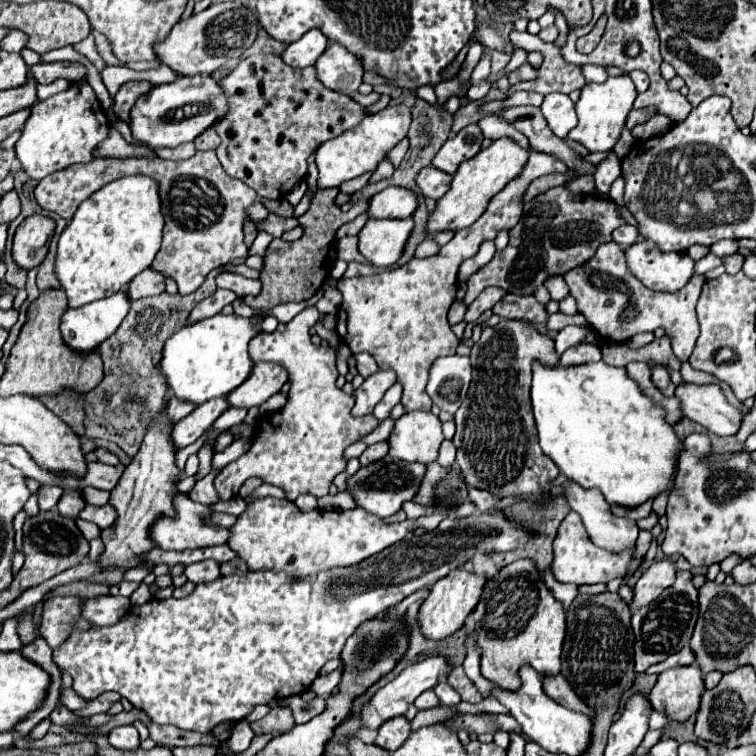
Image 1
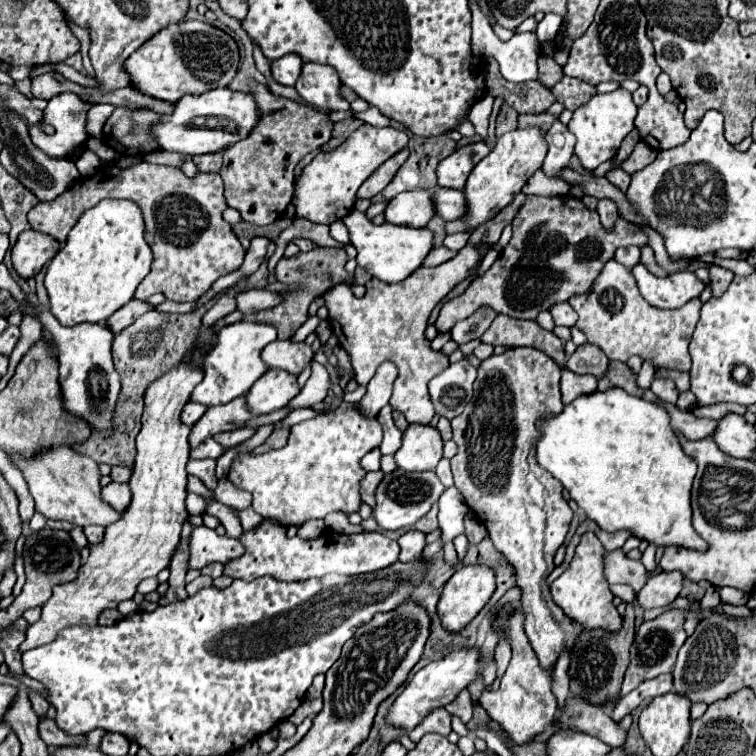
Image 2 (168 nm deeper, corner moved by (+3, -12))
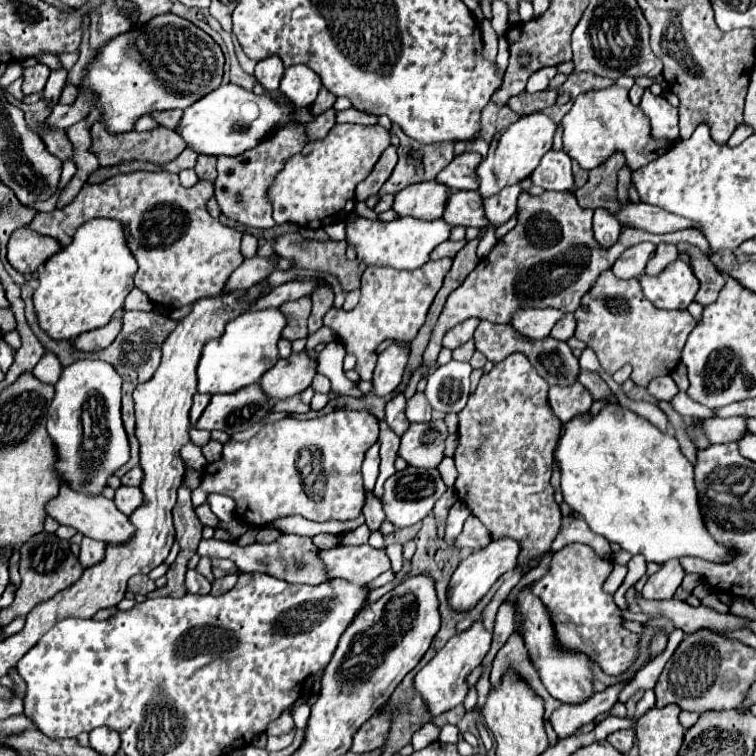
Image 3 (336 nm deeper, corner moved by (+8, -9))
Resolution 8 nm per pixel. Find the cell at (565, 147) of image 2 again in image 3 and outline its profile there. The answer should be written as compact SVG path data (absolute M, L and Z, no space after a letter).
M548 151L536 171L532 173L532 183L546 189L546 191L572 191L574 177L572 177L572 161L564 151Z

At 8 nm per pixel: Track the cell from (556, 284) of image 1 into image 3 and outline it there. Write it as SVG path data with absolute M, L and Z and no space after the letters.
M566 313L564 321L556 323L556 327L552 329L552 337L558 341L568 341L570 337L574 337L574 331L576 331L576 319L572 313Z

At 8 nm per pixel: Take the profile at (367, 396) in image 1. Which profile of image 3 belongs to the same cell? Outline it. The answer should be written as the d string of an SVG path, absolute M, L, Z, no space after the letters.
M392 343L380 357L378 357L378 365L374 371L374 395L388 395L392 393L400 381L402 381L402 373L408 365L408 349L404 349L400 343Z

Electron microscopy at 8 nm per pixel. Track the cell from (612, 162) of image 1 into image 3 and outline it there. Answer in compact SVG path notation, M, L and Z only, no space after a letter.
M600 209L594 211L594 235L602 249L612 247L618 241L620 231L622 231L622 227L616 217L608 217L608 213L604 213Z

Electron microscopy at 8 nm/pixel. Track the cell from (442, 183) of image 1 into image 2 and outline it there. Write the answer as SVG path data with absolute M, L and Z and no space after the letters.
M437 188L433 192L433 206L443 220L457 220L461 218L461 212L465 212L465 196L461 190Z

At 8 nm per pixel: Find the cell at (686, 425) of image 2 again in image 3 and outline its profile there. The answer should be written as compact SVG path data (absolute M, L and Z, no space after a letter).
M712 417L712 419L704 419L704 431L708 433L708 439L712 443L732 443L742 439L748 427L744 417L730 417L730 419Z

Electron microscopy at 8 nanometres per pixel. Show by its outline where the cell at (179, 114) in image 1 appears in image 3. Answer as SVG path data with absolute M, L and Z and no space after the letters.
M220 85L216 91L208 93L188 109L184 109L182 123L178 127L178 135L184 137L188 147L196 149L202 155L228 155L236 157L252 147L256 147L262 139L274 133L278 127L298 123L294 117L294 103L280 95L256 95L238 85Z

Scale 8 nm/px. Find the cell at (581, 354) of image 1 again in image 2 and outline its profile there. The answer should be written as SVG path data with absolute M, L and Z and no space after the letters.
M569 368L561 370L561 394L563 394L563 404L569 404L569 400L577 398L579 394L593 392L597 388L595 376L589 374L575 374Z

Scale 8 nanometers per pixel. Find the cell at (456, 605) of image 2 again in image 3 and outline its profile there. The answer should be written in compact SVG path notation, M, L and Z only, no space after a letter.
M500 537L500 539L494 539L488 547L484 549L478 549L474 553L470 553L466 559L460 561L458 569L454 571L452 579L450 579L450 605L452 609L456 611L468 611L472 609L486 593L488 589L498 581L498 577L502 577L504 573L512 571L518 563L518 553L520 553L520 543L510 539L510 537Z

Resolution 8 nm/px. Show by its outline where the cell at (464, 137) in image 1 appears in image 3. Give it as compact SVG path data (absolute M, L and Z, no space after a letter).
M466 151L458 157L452 159L452 163L448 167L444 167L440 171L440 175L436 179L440 179L444 185L468 185L468 187L450 187L452 191L456 189L470 189L470 191L476 191L480 181L476 177L476 167L480 165L482 157L474 151Z

